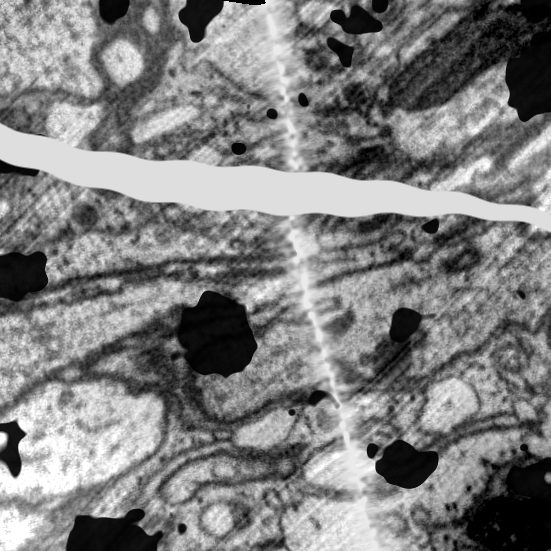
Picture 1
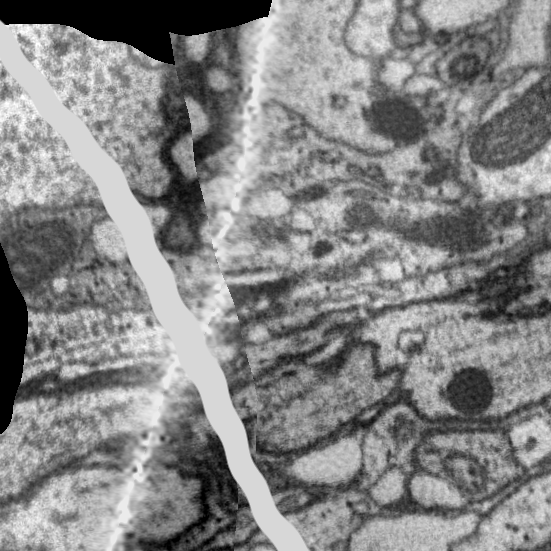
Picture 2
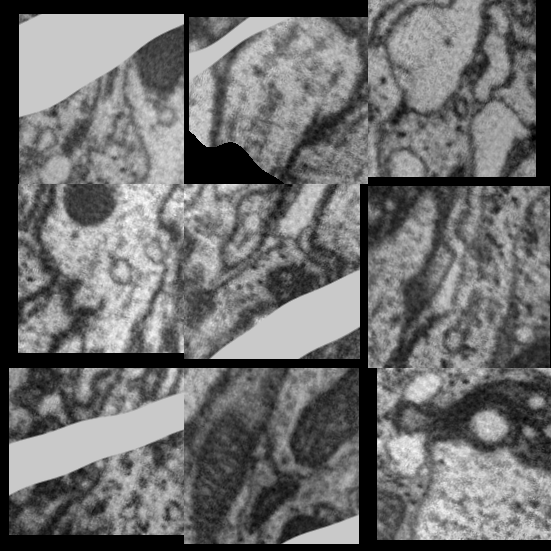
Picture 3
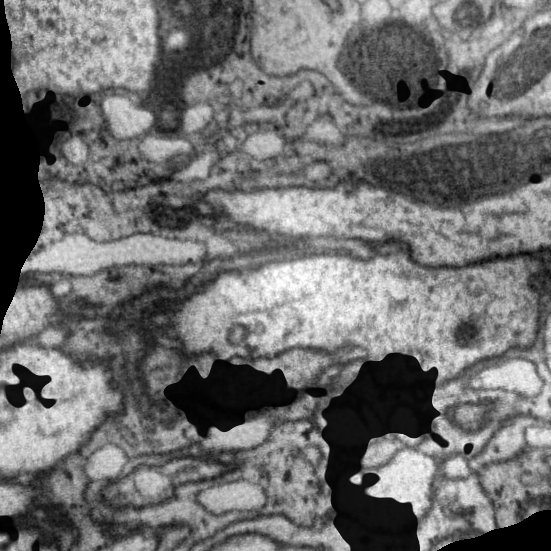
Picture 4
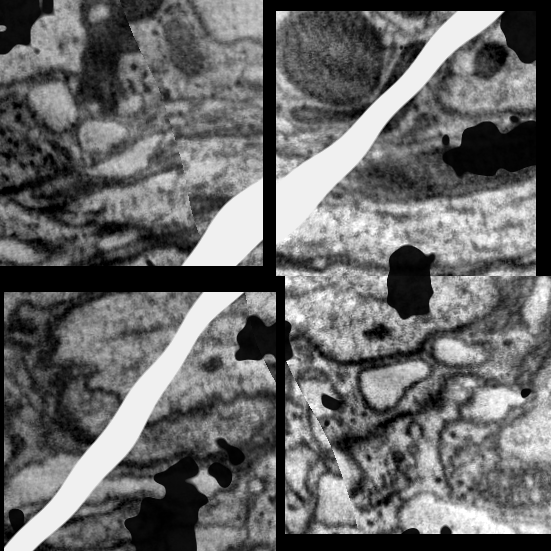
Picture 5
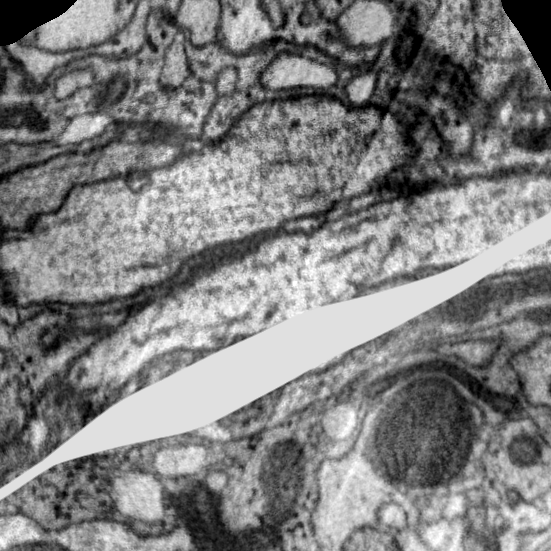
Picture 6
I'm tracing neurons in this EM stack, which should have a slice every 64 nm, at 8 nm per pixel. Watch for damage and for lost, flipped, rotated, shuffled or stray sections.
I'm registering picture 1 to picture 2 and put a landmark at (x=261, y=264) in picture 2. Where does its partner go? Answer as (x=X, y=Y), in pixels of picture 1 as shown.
(x=184, y=256)

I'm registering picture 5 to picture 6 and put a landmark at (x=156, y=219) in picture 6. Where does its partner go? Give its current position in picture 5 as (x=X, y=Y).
(x=207, y=353)

